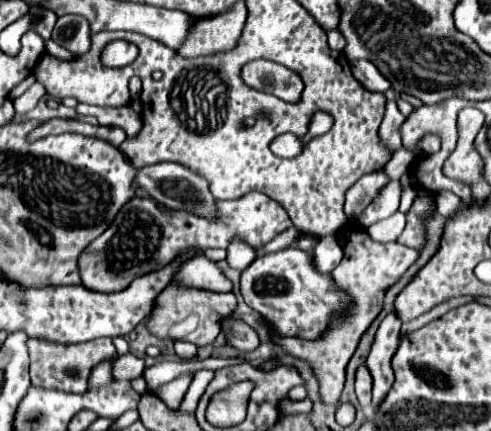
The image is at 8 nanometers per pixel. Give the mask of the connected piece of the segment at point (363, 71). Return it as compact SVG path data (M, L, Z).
M366 59L352 61L352 73L368 91L384 93L388 89L388 79Z

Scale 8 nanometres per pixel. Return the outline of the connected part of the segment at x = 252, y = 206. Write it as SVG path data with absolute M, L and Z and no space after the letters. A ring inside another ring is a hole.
M248 193L238 201L216 201L214 219L202 219L190 211L166 209L156 199L134 197L118 211L110 227L82 251L78 259L80 279L86 289L114 293L126 289L136 277L166 267L188 249L226 249L234 239L242 239L250 243L250 247L260 249L290 227L292 223L286 209L262 193Z

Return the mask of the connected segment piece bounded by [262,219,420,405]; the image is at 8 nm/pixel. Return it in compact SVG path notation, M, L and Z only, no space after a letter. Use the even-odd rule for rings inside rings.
M354 219L348 221L346 227L342 227L338 231L338 243L344 251L344 259L332 271L332 279L352 301L348 315L334 317L330 327L326 329L326 333L314 341L278 335L278 331L274 331L274 327L270 327L270 323L266 323L266 319L262 319L262 325L268 329L272 343L280 345L286 353L290 353L292 357L298 357L310 365L310 369L318 381L318 389L320 389L320 375L322 375L322 395L324 395L322 401L326 405L338 403L342 387L344 387L346 365L360 343L360 337L370 327L370 323L378 317L386 289L392 287L410 269L410 265L414 265L420 257L420 253L416 249L404 247L400 243L378 243L378 241L370 239L368 231L364 231Z

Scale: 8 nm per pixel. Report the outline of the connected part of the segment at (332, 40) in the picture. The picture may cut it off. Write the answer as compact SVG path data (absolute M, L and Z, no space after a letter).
M338 29L326 32L328 45L330 49L342 52L346 41Z

